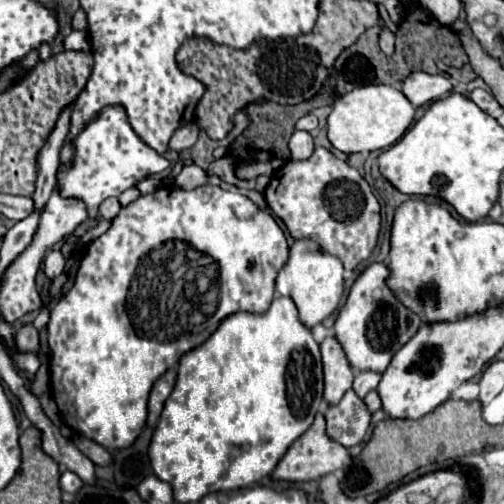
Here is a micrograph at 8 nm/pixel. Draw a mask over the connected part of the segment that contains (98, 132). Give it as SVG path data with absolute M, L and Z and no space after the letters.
M104 108L100 116L84 128L84 132L76 138L76 158L70 170L60 166L58 170L58 186L62 196L80 198L88 204L90 218L98 216L98 206L108 196L120 196L124 190L132 188L142 178L150 174L162 172L170 166L170 162L152 152L130 128L128 118L124 116L124 108Z

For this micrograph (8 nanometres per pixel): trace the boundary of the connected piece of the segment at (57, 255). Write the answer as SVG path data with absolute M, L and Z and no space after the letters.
M50 250L46 260L44 260L44 272L48 278L56 278L64 272L64 266L66 266L66 260L62 256L60 250Z

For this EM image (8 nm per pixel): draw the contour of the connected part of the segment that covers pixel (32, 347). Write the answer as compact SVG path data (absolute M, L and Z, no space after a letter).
M24 324L14 332L14 340L20 352L38 352L38 330L32 324Z

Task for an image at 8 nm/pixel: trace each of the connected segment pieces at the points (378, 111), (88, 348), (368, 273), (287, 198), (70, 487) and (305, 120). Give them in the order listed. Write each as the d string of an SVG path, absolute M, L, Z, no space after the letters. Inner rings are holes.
M360 86L336 100L332 112L326 120L328 140L332 146L344 154L354 152L372 152L390 148L406 132L414 118L414 106L406 96L392 86Z
M206 184L206 186L198 186L194 190L158 188L154 194L140 196L134 204L130 204L128 208L122 208L120 214L114 218L110 230L104 232L98 240L94 240L88 246L88 254L80 262L80 268L78 268L76 282L74 282L72 290L50 312L50 322L48 322L48 344L50 344L50 354L52 354L52 358L50 358L50 382L52 382L52 396L54 396L54 400L60 408L60 414L62 414L64 422L72 430L82 432L86 438L90 438L96 444L104 446L106 450L130 448L136 442L136 438L142 434L142 428L146 426L148 396L150 396L152 384L162 374L166 374L168 368L178 364L180 358L186 352L190 352L192 348L198 348L200 344L204 344L210 338L210 334L220 326L220 322L224 318L228 318L230 314L234 314L234 312L264 314L270 308L270 302L274 298L274 280L276 280L280 268L286 264L286 260L288 260L288 242L286 242L286 236L284 236L282 228L272 218L272 214L267 209L258 208L244 194L230 192L230 190L224 190L220 186ZM178 290L190 292L190 298L178 298Z
M384 262L370 264L354 282L350 296L344 308L338 314L334 324L336 338L344 346L344 352L358 370L376 370L384 372L392 360L392 356L418 332L422 320L418 314L410 312L402 302L398 302L396 294L388 288L386 280L390 278L390 268Z
M316 148L312 158L304 160L304 162L288 160L280 170L276 170L272 174L270 184L264 190L264 198L266 198L268 206L274 210L274 214L284 220L292 238L296 238L296 240L310 238L310 240L318 242L326 252L338 256L346 270L354 270L360 262L368 260L372 250L376 248L378 232L380 232L378 198L374 196L372 188L360 176L358 170L348 166L344 160L338 160L336 156L332 156L326 148Z
M64 472L62 474L62 478L60 478L60 486L62 486L62 490L64 492L72 492L72 494L76 494L82 486L84 486L84 482L74 474L74 472Z
M306 114L296 122L296 130L306 130L312 132L314 128L318 128L318 118L314 114Z

